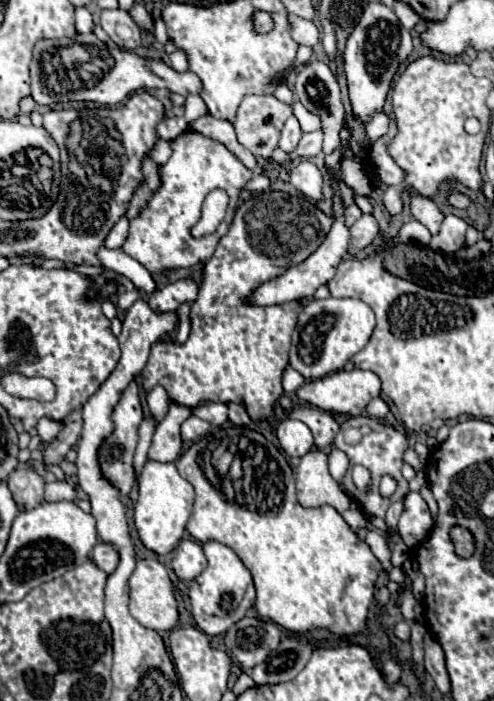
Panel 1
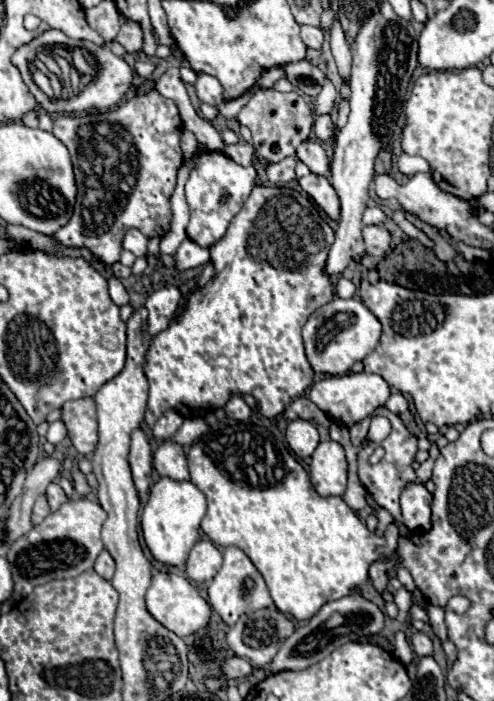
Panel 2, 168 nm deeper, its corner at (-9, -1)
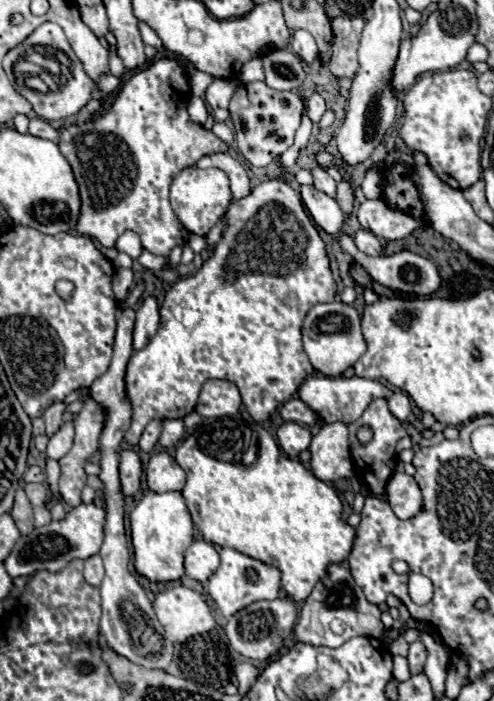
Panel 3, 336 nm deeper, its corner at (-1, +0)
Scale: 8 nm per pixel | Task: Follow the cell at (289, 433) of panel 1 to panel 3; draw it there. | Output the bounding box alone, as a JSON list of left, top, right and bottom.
[278,423,312,459]

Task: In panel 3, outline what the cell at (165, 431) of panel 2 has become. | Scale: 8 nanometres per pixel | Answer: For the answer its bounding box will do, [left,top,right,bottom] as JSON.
[138,419,162,453]

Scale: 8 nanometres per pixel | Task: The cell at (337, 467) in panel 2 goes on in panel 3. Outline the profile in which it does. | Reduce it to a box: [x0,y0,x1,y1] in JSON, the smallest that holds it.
[310,423,354,483]

